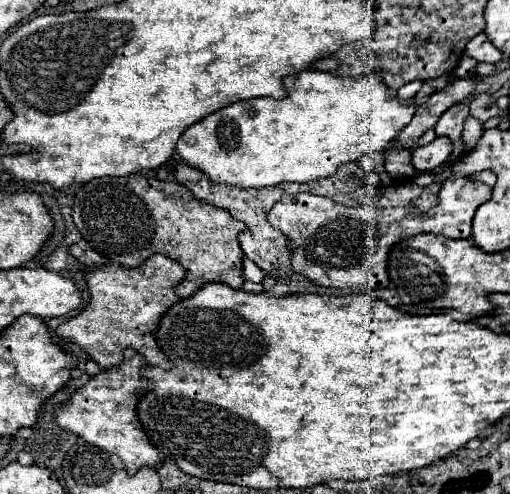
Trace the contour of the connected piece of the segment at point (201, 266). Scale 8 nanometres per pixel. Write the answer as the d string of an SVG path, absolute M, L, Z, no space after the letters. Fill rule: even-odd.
M131 174L121 178L107 176L91 180L75 194L73 222L81 232L83 240L101 256L105 256L111 264L137 268L139 262L151 258L153 254L165 254L171 260L179 262L185 268L185 280L177 286L177 294L181 300L193 296L201 286L209 282L223 282L231 288L241 288L245 282L243 250L239 246L239 234L245 232L247 226L231 218L227 210L193 198L193 194L189 194L189 190L185 190L179 184L163 182L159 178L151 178L145 174Z

